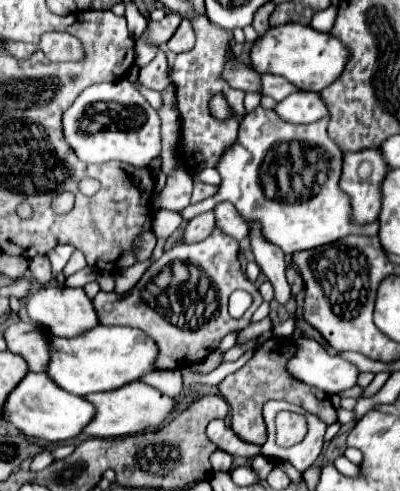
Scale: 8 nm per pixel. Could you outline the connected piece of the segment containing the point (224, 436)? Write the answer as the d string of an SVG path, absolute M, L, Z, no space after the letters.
M212 420L206 428L208 438L224 452L230 452L232 456L246 456L246 458L254 458L260 454L260 446L248 444L244 440L240 440L230 428L226 428L224 420Z

